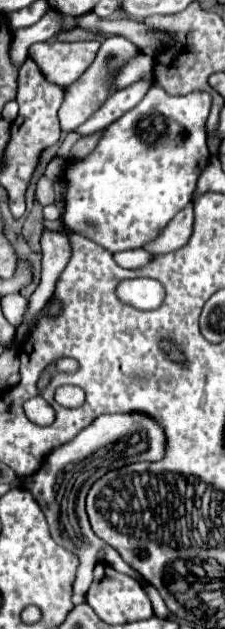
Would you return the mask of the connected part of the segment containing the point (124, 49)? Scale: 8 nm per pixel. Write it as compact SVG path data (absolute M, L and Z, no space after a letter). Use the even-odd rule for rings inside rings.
M109 36L99 52L97 58L93 60L93 64L87 68L87 72L67 88L65 92L65 102L59 108L59 120L61 120L61 128L63 132L73 132L75 128L79 128L111 94L109 90L109 82L113 82L113 74L117 74L117 70L121 70L121 66L125 66L125 62L129 62L129 58L133 58L133 54L141 54L137 50L137 46L133 46L127 38L123 36Z

